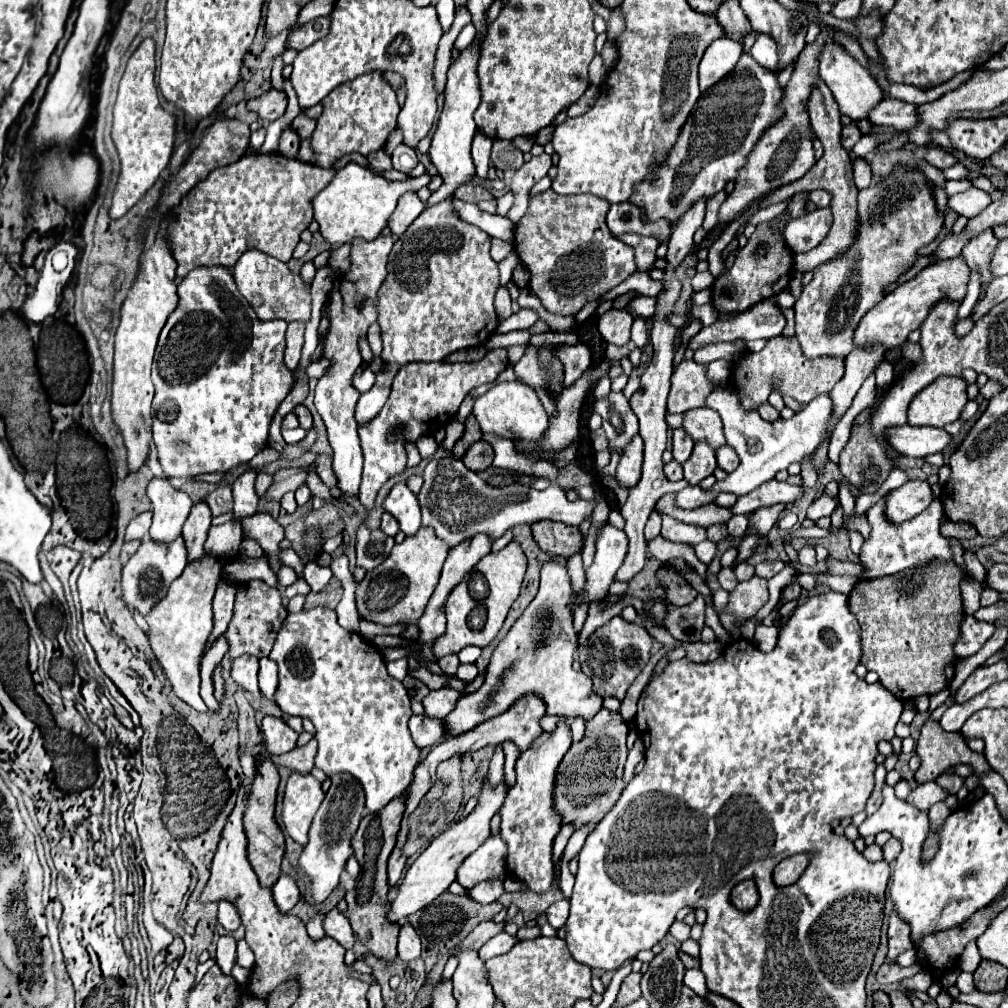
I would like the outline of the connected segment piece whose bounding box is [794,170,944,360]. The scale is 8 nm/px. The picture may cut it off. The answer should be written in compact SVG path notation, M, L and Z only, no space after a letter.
M894 170L890 176L884 176L880 182L874 182L870 188L860 190L858 216L860 232L856 244L844 256L816 268L812 282L804 286L800 298L794 304L796 338L808 360L830 356L830 346L842 346L842 342L848 342L848 336L854 336L854 330L858 328L864 312L876 306L876 302L884 296L884 288L914 264L916 250L938 238L944 224L942 216L936 210L932 188L920 170Z

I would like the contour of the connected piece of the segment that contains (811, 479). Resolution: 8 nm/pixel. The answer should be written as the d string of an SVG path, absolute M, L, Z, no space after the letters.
M807 456L802 460L802 462L800 462L802 470L800 474L803 478L804 484L810 488L815 486L818 480L818 475L816 471L811 467L809 457L810 456Z

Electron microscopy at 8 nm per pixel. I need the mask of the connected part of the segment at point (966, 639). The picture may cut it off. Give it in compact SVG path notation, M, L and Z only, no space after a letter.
M964 616L960 622L960 636L954 644L954 652L958 658L966 658L976 654L984 642L992 636L994 624L992 622L980 622L974 616Z

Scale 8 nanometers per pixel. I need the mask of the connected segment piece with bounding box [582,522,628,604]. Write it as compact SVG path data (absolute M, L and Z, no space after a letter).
M604 524L596 534L596 558L594 564L586 572L586 590L582 600L590 604L592 600L604 598L608 594L608 586L612 584L612 576L616 568L624 562L624 552L628 550L628 538L622 530L612 524Z

